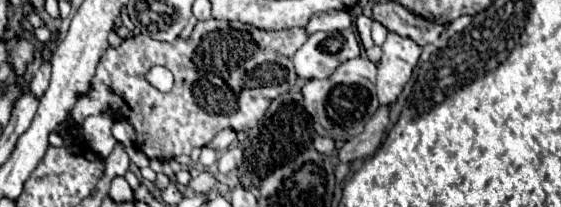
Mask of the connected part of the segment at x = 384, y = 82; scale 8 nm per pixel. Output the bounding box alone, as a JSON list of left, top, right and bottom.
[377,34,421,106]

